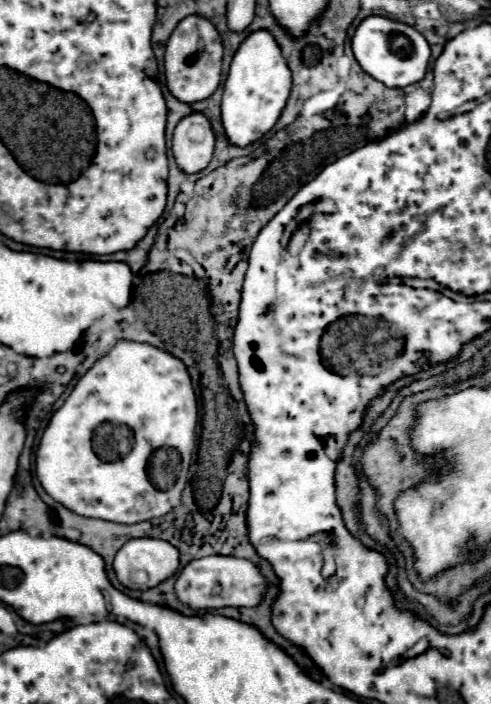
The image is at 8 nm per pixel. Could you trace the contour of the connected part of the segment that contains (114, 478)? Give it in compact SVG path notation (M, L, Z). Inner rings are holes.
M122 339L110 349L108 355L98 359L94 367L86 371L86 375L78 379L70 397L52 415L36 451L36 475L54 501L82 517L126 525L162 517L180 503L182 489L188 482L188 471L198 437L197 424L196 395L184 363L148 343L130 343Z

